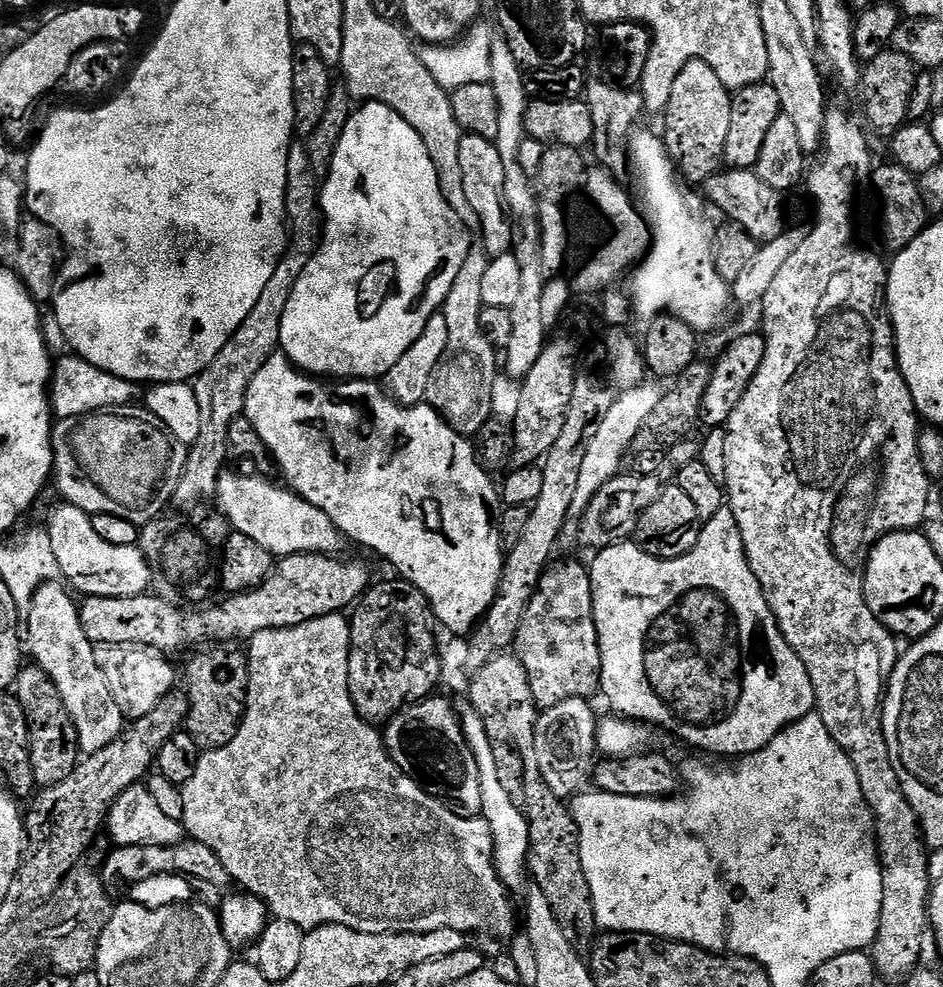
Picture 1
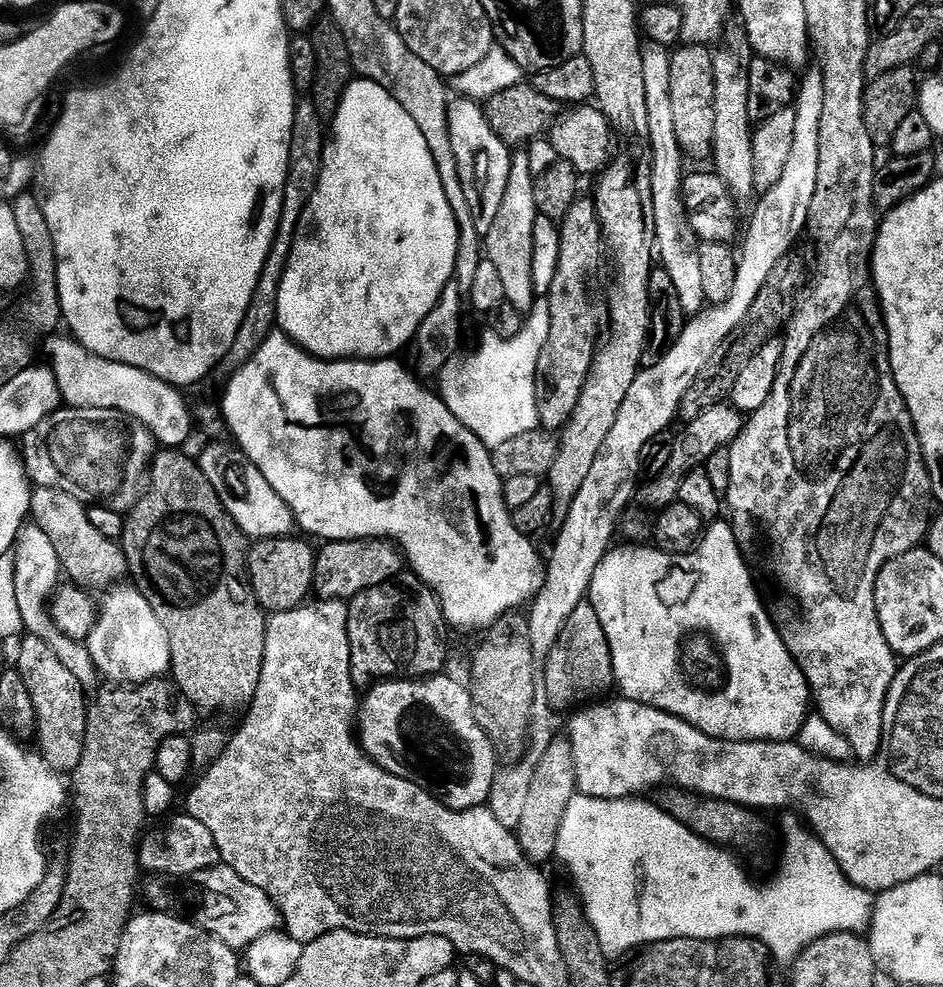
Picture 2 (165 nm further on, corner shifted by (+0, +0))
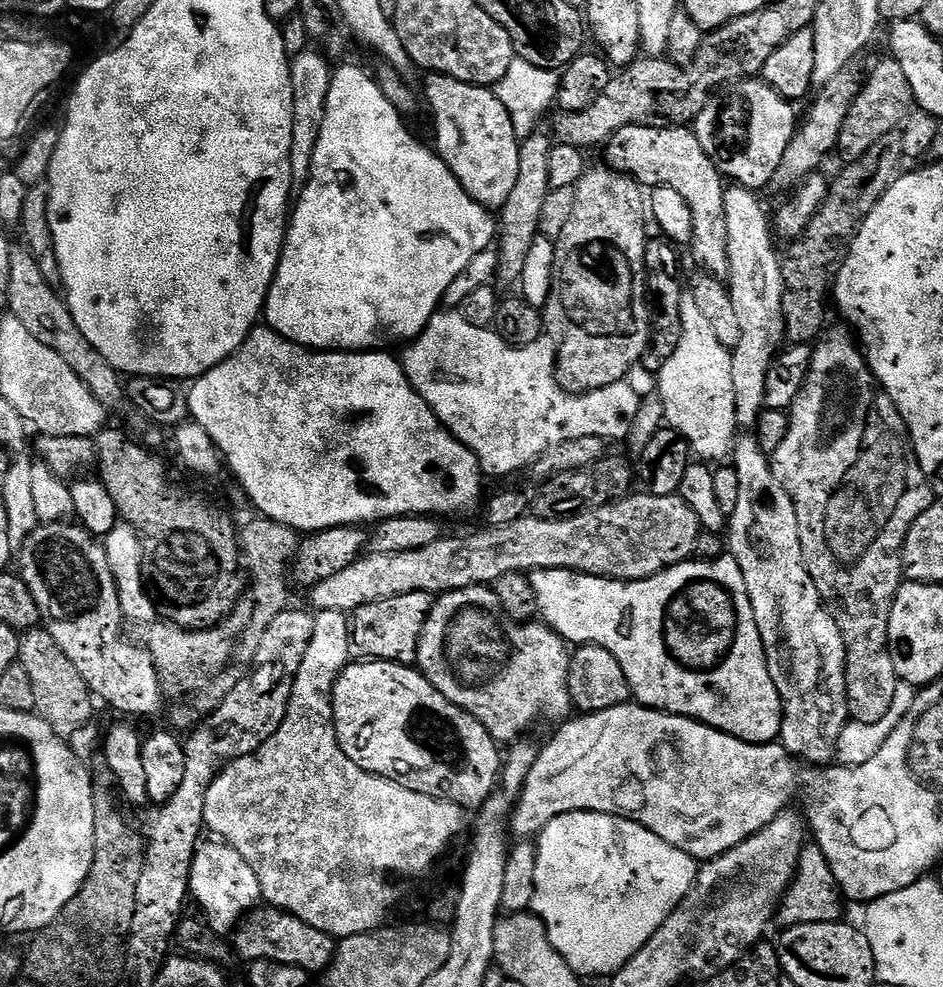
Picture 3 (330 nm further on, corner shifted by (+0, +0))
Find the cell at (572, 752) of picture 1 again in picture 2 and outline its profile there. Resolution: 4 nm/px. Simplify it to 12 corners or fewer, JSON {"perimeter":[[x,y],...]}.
{"perimeter":[[557,738],[514,830],[532,864],[555,857],[577,794],[572,745]]}

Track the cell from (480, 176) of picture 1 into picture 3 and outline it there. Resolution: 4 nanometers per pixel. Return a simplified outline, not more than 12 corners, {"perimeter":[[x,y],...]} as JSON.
{"perimeter":[[432,74],[435,151],[484,208],[514,191],[521,137],[491,87]]}

